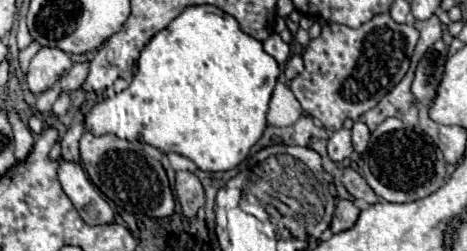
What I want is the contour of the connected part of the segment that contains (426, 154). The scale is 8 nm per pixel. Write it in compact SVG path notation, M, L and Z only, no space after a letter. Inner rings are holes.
M388 118L372 132L362 162L362 176L376 196L386 202L412 202L426 198L434 194L446 178L446 162L440 148L430 136L400 118Z

